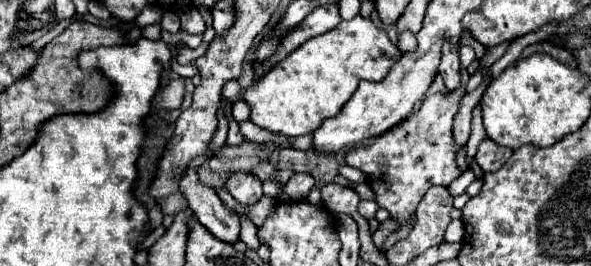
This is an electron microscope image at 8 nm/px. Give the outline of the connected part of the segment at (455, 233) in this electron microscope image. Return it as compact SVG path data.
M458 219L458 221L452 221L450 225L448 225L448 229L446 229L446 243L456 243L456 241L462 241L462 237L464 237L464 225L462 225L462 221Z

